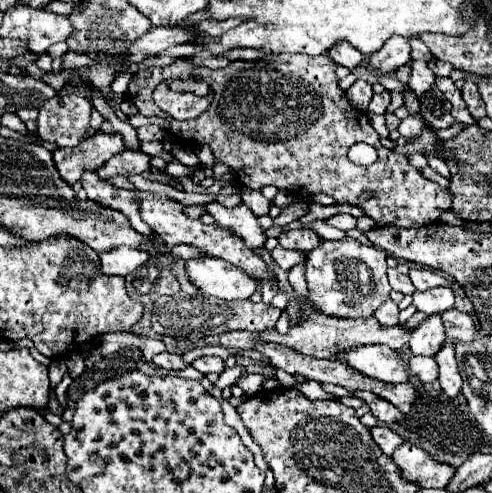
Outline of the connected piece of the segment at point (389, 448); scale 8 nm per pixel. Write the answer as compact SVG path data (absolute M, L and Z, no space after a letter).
M372 427L370 429L370 435L372 439L380 445L380 449L386 453L386 455L392 455L396 447L402 445L402 437L398 437L392 429L388 427Z

